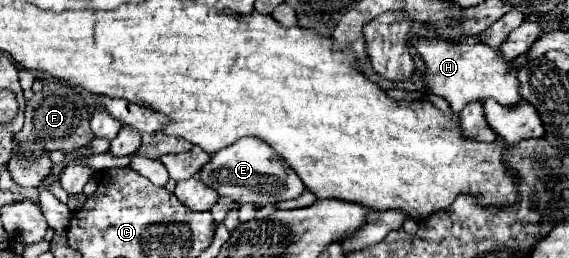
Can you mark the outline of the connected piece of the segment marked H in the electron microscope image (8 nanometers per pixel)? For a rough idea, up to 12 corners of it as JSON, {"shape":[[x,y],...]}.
{"shape":[[415,38],[429,92],[453,112],[523,102],[513,62],[487,44]]}

